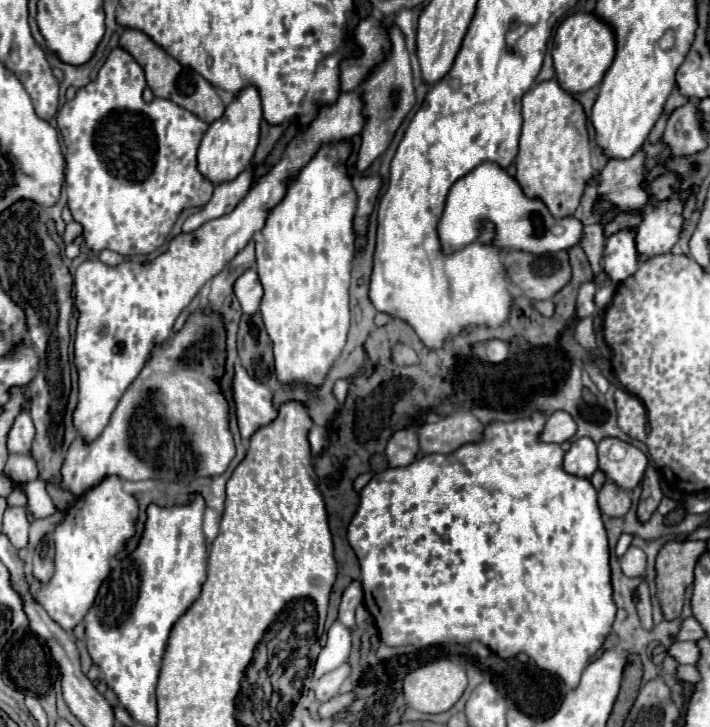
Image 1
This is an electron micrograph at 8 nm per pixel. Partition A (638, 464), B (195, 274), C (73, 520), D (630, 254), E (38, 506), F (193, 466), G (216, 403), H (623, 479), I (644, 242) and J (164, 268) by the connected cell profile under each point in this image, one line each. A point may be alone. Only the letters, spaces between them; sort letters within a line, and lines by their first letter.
A H
B J
C
D
E
F G
I

